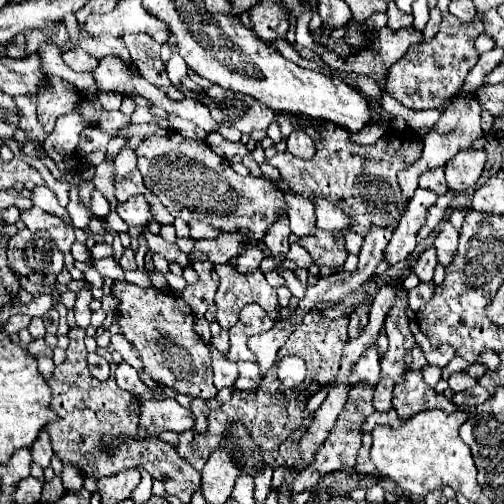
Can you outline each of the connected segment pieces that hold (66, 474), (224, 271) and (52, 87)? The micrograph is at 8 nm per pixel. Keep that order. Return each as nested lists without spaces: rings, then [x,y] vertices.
[[[67,464],[61,473],[61,479],[63,482],[63,486],[65,486],[65,490],[79,490],[79,488],[83,488],[83,474],[75,468],[75,466],[71,466],[71,464]]]
[[[229,264],[215,266],[219,274],[219,290],[215,294],[215,320],[223,330],[235,326],[245,304],[259,304],[273,322],[279,320],[279,302],[275,288],[271,288],[261,270],[239,274]]]
[[[55,76],[47,78],[47,88],[41,88],[37,94],[37,116],[45,132],[53,132],[57,118],[61,114],[73,112],[79,102],[81,96],[75,92],[75,88],[71,88],[71,84]]]

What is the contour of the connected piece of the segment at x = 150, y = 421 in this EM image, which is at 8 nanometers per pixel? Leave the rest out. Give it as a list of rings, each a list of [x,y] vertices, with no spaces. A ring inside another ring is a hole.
[[[165,398],[161,402],[147,400],[141,404],[141,420],[131,440],[145,440],[159,432],[185,432],[195,426],[193,412],[179,406],[177,400]]]

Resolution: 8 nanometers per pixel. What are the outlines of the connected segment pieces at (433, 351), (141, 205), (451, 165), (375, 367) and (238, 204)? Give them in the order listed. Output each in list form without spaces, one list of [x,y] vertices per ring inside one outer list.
[[[408,307],[406,314],[409,317],[410,330],[415,340],[417,340],[417,344],[421,344],[421,350],[423,350],[427,362],[429,362],[429,364],[435,364],[435,366],[439,366],[439,368],[445,368],[445,366],[451,362],[451,358],[455,356],[455,350],[448,344],[443,344],[439,348],[433,348],[429,339],[425,338],[423,333],[419,330],[419,326],[415,320],[415,312]]]
[[[133,196],[125,204],[119,204],[117,214],[127,222],[127,226],[147,226],[153,218],[149,204],[143,196]]]
[[[469,148],[467,152],[459,152],[455,158],[451,158],[445,164],[447,186],[455,192],[461,192],[461,190],[475,186],[475,182],[483,174],[485,160],[487,160],[485,150]]]
[[[367,348],[363,356],[355,362],[355,368],[351,370],[351,376],[347,380],[349,386],[357,384],[377,384],[381,378],[381,368],[379,368],[379,356],[377,348]]]
[[[177,132],[169,136],[147,136],[137,148],[137,158],[139,158],[137,168],[141,170],[147,188],[159,196],[159,200],[165,204],[165,208],[171,212],[173,218],[183,218],[185,222],[201,220],[201,222],[213,224],[223,232],[241,232],[251,240],[263,240],[273,220],[287,210],[285,196],[277,188],[277,184],[255,176],[239,176],[231,168],[229,160],[215,154],[207,144],[187,140]]]

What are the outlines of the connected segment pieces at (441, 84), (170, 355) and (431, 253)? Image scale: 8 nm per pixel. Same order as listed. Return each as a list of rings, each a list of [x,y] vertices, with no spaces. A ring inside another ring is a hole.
[[[445,12],[441,28],[429,44],[413,44],[405,56],[389,68],[387,74],[387,96],[393,96],[403,106],[411,110],[429,110],[441,108],[451,96],[455,96],[469,70],[477,64],[479,54],[473,46],[475,38],[483,32],[483,20],[477,14],[471,22],[461,22],[453,14]]]
[[[115,282],[113,296],[119,298],[119,328],[123,330],[123,336],[139,350],[147,374],[179,394],[203,400],[215,398],[217,388],[213,386],[211,352],[193,332],[193,312],[189,304],[185,304],[181,296],[155,288],[145,290],[129,282]]]
[[[427,248],[421,252],[419,260],[415,262],[413,266],[413,272],[417,274],[417,278],[421,282],[431,282],[433,280],[433,270],[437,266],[437,260],[435,260],[435,248]]]

